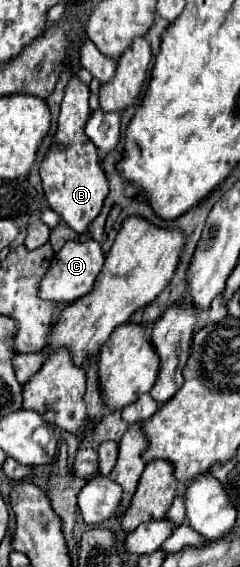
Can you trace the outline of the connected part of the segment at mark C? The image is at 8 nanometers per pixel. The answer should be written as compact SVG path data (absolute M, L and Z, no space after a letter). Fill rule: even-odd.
M95 240L65 242L63 248L51 260L49 270L45 272L45 276L39 282L39 298L51 300L51 302L75 302L77 298L85 296L93 288L93 282L103 268L103 262L105 262L105 256L101 252L99 242L95 242Z

